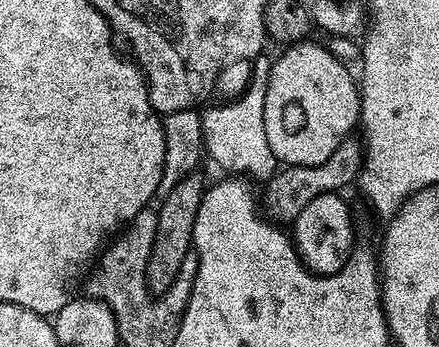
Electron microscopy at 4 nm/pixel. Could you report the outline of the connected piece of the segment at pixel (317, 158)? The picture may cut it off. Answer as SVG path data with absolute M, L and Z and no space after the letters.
M303 40L285 47L286 50L270 63L270 75L264 96L264 132L268 132L268 148L283 167L324 164L342 142L355 133L360 122L362 100L360 86L350 70L329 50L315 40Z

